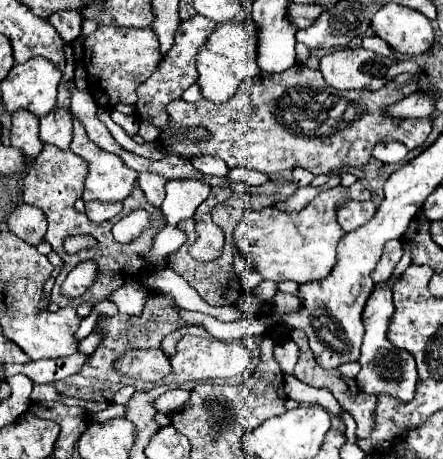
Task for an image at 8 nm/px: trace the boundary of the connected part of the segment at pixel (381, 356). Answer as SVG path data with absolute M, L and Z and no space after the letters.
M414 243L403 245L402 261L396 265L396 271L392 271L390 279L386 285L378 285L372 291L372 297L368 297L368 305L364 305L364 313L362 313L362 323L366 327L364 333L364 343L362 343L362 357L360 357L360 373L356 377L356 383L360 385L360 389L364 393L390 393L392 397L400 397L402 401L412 401L416 383L418 383L418 373L416 373L416 365L414 359L400 349L392 349L392 345L386 339L386 331L388 331L388 323L394 315L394 305L392 305L392 281L398 279L402 275L402 271L411 264L412 247Z

